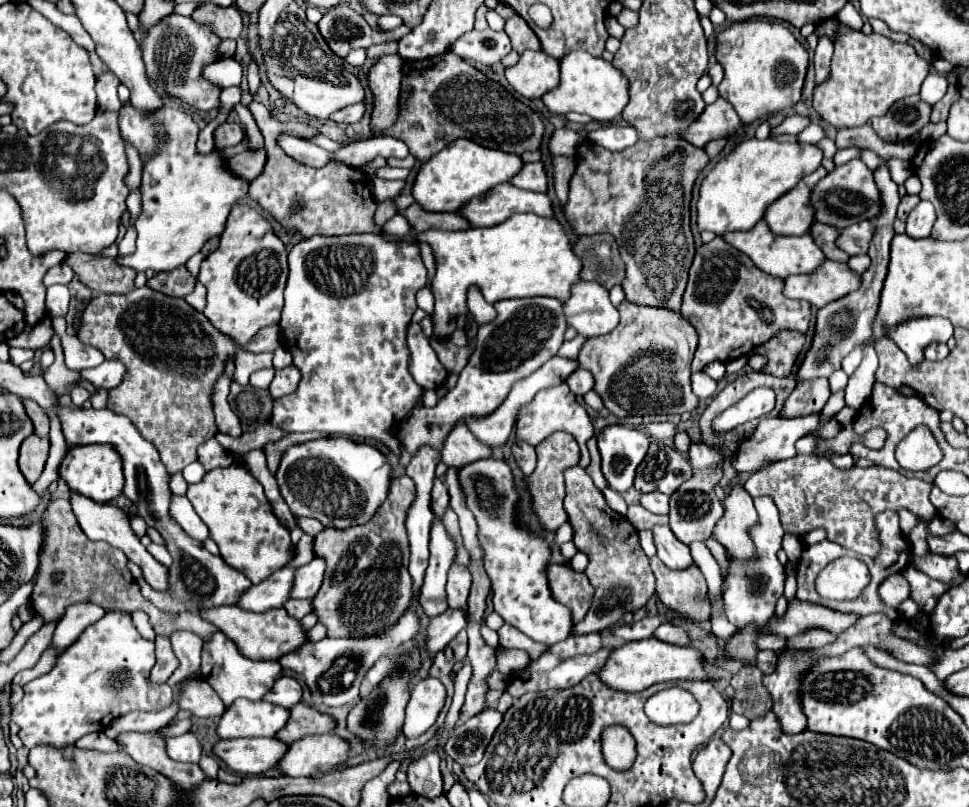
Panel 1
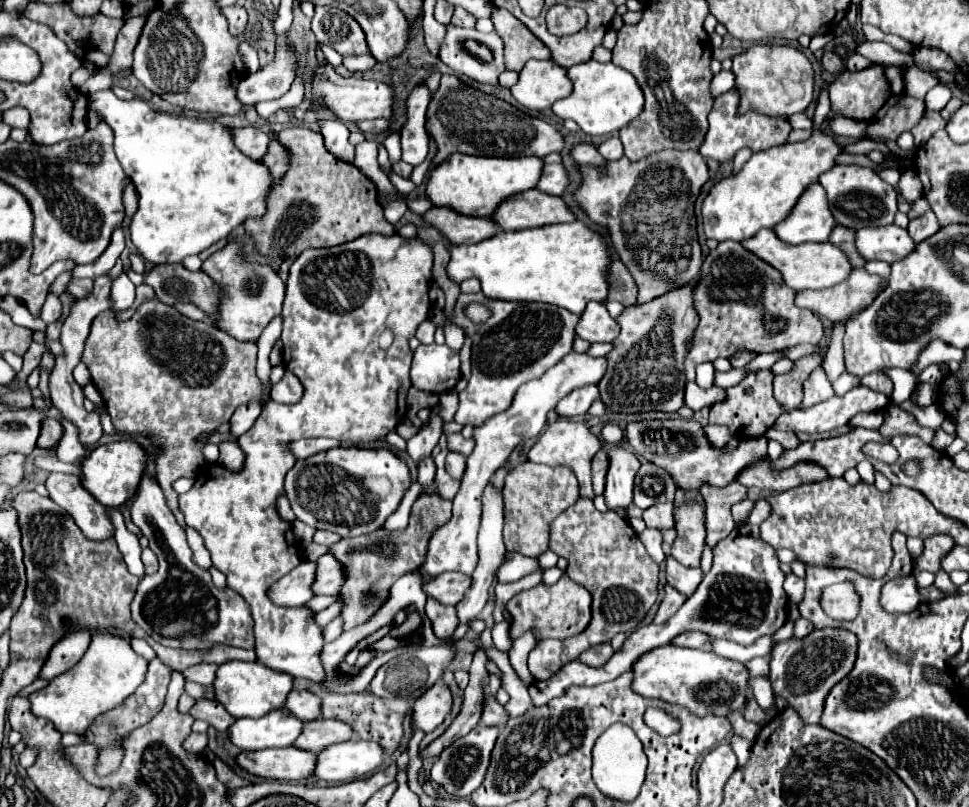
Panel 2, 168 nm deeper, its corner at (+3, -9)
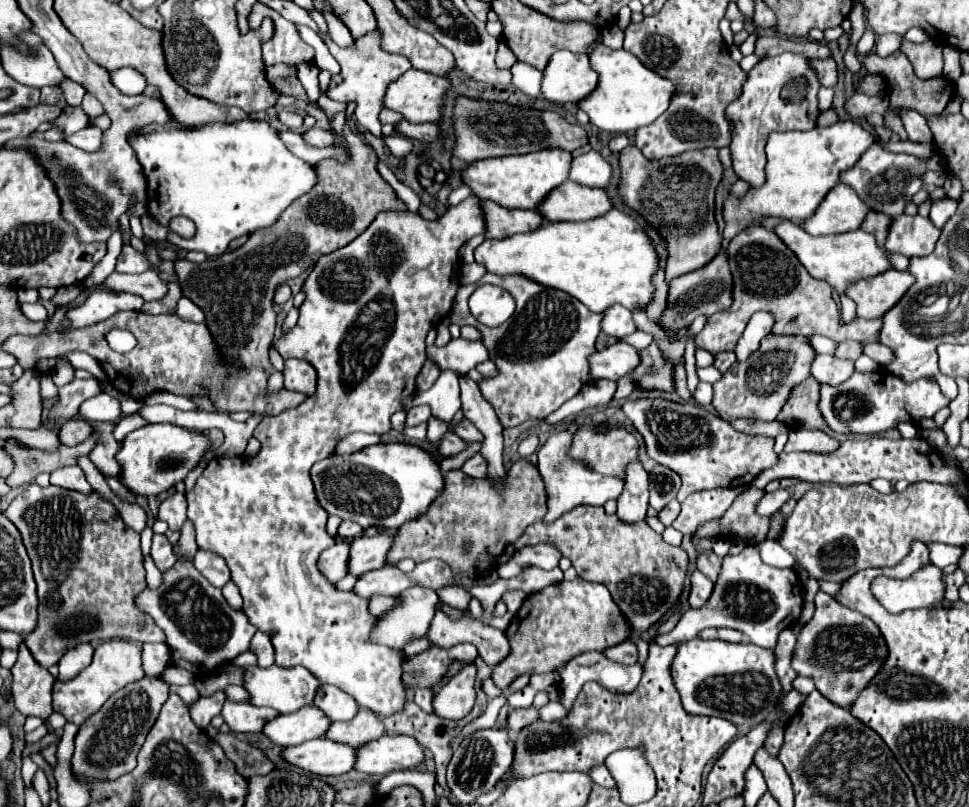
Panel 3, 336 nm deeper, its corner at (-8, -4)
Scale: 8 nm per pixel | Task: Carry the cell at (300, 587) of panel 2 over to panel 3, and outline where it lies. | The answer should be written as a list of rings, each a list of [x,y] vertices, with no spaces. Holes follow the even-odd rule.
[[[348,543],[332,545],[330,549],[322,551],[318,559],[318,571],[332,581],[332,585],[346,575],[346,563],[348,563]]]

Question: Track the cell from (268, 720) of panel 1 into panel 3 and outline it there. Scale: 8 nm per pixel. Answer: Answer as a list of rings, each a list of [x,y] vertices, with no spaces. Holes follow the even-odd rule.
[[[306,705],[294,713],[286,713],[264,723],[262,733],[272,743],[280,747],[288,747],[288,745],[298,745],[310,739],[324,737],[328,725],[330,719],[320,709],[316,709],[314,705]]]

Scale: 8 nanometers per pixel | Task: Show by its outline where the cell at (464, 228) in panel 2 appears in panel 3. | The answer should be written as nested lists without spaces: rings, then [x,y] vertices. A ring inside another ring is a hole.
[[[482,201],[480,207],[486,223],[486,231],[484,231],[486,239],[502,239],[516,233],[532,231],[542,223],[542,217],[536,215],[536,211],[504,209],[492,201]]]

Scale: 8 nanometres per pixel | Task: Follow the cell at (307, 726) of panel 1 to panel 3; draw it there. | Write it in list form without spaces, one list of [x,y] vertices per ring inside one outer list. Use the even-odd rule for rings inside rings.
[[[360,709],[358,715],[350,721],[336,721],[330,725],[330,729],[326,731],[326,737],[336,741],[336,743],[344,743],[350,747],[358,747],[364,745],[376,737],[380,737],[384,733],[384,725],[382,721],[368,709]]]

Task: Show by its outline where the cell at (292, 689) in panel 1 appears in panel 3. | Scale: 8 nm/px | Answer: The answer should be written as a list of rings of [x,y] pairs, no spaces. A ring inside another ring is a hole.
[[[320,685],[314,697],[314,705],[320,711],[324,711],[330,717],[330,721],[348,721],[360,709],[356,701],[336,685]]]

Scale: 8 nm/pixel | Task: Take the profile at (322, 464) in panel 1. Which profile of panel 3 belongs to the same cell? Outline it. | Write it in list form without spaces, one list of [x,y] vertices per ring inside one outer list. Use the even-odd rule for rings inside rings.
[[[378,443],[364,447],[356,453],[348,455],[330,455],[322,461],[318,461],[310,469],[310,477],[314,483],[316,499],[320,507],[328,515],[336,515],[340,519],[348,519],[358,523],[362,529],[366,527],[386,527],[386,529],[398,529],[404,521],[410,521],[424,513],[428,505],[434,501],[434,497],[440,493],[444,487],[444,477],[438,469],[438,463],[430,453],[420,449],[418,445],[408,445],[408,443]]]

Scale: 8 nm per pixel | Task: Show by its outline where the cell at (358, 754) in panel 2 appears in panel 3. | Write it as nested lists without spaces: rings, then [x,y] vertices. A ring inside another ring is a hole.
[[[384,733],[380,739],[368,741],[356,749],[354,769],[366,775],[384,777],[390,771],[410,769],[422,761],[422,747],[414,737]]]

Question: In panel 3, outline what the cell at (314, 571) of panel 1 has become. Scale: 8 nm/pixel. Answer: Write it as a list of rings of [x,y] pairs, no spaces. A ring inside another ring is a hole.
[[[392,531],[378,537],[356,537],[350,541],[348,573],[356,579],[372,569],[380,569],[386,563],[386,553],[392,545]]]

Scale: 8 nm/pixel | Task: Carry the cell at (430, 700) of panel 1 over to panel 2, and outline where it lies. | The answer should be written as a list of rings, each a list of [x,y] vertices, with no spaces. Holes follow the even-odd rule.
[[[441,680],[437,686],[429,688],[413,706],[413,726],[421,728],[423,732],[435,730],[445,716],[451,712],[453,696],[449,686]]]

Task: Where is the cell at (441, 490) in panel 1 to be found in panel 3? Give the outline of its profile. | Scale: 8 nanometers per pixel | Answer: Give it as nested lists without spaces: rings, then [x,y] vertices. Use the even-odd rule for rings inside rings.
[[[476,453],[474,457],[470,457],[462,467],[460,471],[472,479],[484,479],[486,477],[486,461],[480,453]]]

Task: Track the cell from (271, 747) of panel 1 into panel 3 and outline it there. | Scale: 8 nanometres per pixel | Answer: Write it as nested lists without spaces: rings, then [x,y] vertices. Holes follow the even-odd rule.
[[[314,739],[302,745],[282,749],[280,757],[286,763],[300,767],[308,773],[342,775],[352,769],[354,749],[330,739]]]

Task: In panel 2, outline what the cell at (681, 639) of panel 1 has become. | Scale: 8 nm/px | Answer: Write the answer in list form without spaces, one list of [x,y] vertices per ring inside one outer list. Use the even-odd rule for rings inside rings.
[[[683,632],[679,634],[673,644],[677,646],[685,646],[685,648],[703,648],[703,650],[711,650],[711,638],[707,634],[701,632]]]

